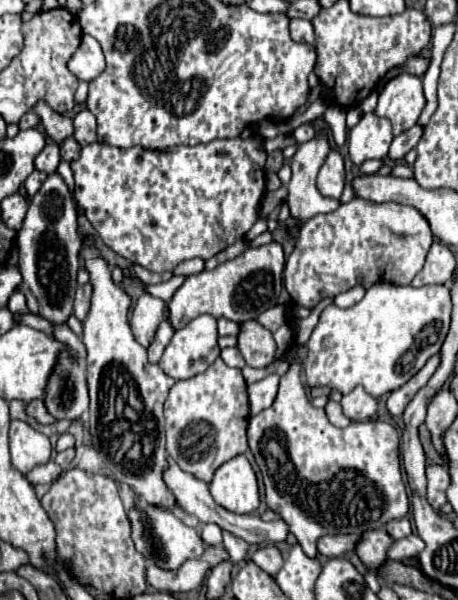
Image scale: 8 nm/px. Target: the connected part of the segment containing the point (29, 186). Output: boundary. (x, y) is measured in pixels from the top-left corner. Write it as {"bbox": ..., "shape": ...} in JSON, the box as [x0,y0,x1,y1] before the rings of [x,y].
{"bbox":[24,171,46,197],"shape":[[[34,171],[28,179],[26,179],[26,183],[24,183],[24,189],[26,189],[26,195],[28,197],[34,197],[36,195],[36,191],[40,189],[40,185],[46,181],[46,173],[40,173],[40,171]]]}

